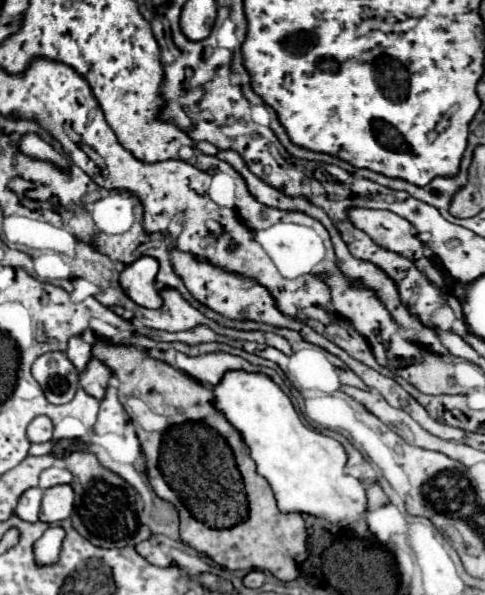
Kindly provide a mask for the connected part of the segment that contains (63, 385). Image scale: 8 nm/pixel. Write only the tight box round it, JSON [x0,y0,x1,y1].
[32,353,78,405]

